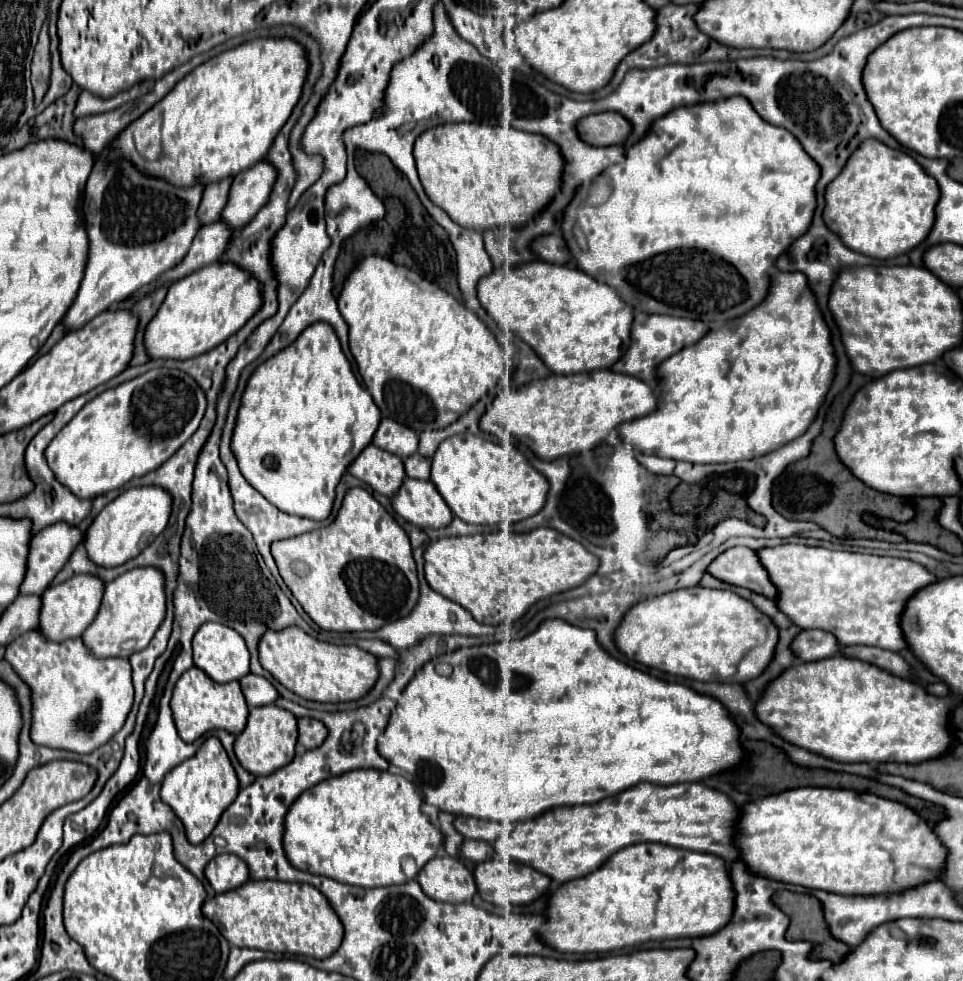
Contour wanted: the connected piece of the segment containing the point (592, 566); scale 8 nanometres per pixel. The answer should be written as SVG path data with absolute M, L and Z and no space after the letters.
M504 527L486 535L442 537L424 551L428 585L486 625L520 619L536 601L582 585L596 569L598 559L592 553L550 527L538 527L528 533L514 533Z

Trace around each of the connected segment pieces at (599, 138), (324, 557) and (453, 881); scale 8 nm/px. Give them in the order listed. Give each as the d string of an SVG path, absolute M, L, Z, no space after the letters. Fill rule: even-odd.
M608 111L582 117L576 125L576 131L588 145L618 145L628 137L632 125L620 113Z
M352 487L346 491L338 515L330 525L322 527L320 531L308 531L308 535L296 535L292 539L280 539L272 543L272 557L284 583L298 599L302 609L318 627L326 631L376 631L386 623L406 617L414 609L420 595L416 563L408 535L394 521L394 517L386 513L386 509L362 487ZM296 559L310 567L308 575L298 577L290 569L290 563Z
M434 857L420 871L418 883L434 901L466 903L476 895L474 875L454 857Z

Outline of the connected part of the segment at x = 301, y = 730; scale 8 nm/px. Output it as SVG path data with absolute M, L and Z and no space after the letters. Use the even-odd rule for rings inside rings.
M300 717L298 719L298 743L304 749L314 749L318 747L324 739L326 739L328 731L324 727L324 723L310 719L310 717Z

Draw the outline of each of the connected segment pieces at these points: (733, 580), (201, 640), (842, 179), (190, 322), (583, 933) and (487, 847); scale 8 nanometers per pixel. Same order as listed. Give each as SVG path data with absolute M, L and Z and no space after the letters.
M748 547L726 549L708 565L706 571L730 585L750 589L768 599L776 597L776 587L770 583L766 569L762 567L758 555Z
M212 621L204 623L192 639L192 653L194 653L194 657L192 657L194 665L200 667L216 683L238 681L250 673L250 669L248 669L250 655L248 655L244 639L232 627L226 627L222 623L212 623Z
M870 137L854 151L854 155L844 165L844 171L840 171L840 175L826 187L824 199L824 223L832 233L840 235L846 247L874 259L890 259L908 253L926 239L934 225L934 207L940 199L940 191L936 179L932 179L910 155L898 149L890 149L888 145Z
M212 263L170 285L166 299L144 331L150 359L192 359L234 335L260 307L260 283L232 263Z
M638 843L636 847L626 847L624 851L618 851L616 855L612 855L612 859L608 859L608 863L604 863L604 867L600 867L600 871L592 871L592 875L586 875L584 879L576 879L576 883L564 883L564 885L556 887L548 897L546 923L540 929L540 939L544 939L544 943L548 943L548 947L552 947L554 951L562 951L562 953L606 953L606 951L624 949L624 947L638 947L644 941L652 941L652 939L700 937L700 935L716 933L720 927L724 927L724 923L728 923L728 919L732 917L732 911L734 911L732 883L728 879L728 871L726 871L726 865L722 859L716 859L714 855L700 855L696 851L664 847L664 845L656 845L656 843Z
M466 839L462 845L460 845L460 855L474 861L474 863L480 863L480 861L486 861L486 859L492 859L494 857L494 849L490 843L486 841L476 841L476 839Z

